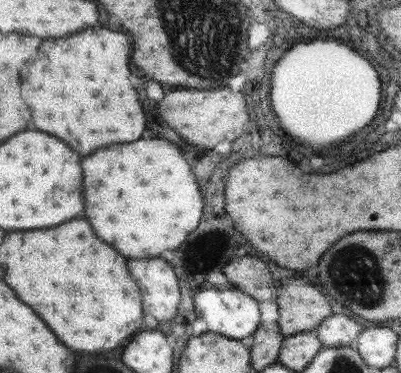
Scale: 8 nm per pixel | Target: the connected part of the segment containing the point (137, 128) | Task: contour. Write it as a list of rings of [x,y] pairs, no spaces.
[[[91,26],[65,38],[43,40],[37,54],[19,70],[21,98],[31,108],[33,126],[55,134],[79,156],[87,156],[111,142],[137,140],[145,130],[145,116],[129,82],[127,62],[127,36],[107,28]]]

